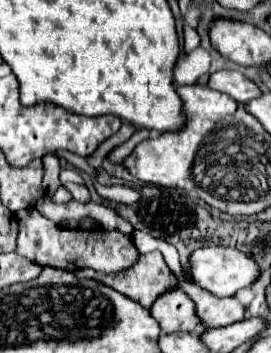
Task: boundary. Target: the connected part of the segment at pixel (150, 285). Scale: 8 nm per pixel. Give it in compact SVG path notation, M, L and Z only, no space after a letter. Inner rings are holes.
M152 251L140 257L136 265L132 265L126 271L100 275L92 269L80 269L78 277L90 277L96 279L126 297L132 297L134 301L140 301L146 309L152 307L152 303L166 291L178 289L178 277L168 269L164 257L160 251Z

